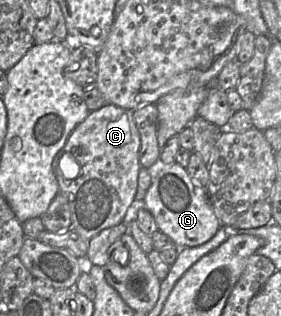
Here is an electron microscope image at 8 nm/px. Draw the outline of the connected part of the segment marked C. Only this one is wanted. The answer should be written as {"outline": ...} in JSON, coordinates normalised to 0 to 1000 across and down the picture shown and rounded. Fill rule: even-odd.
{"outline":[[[406,329],[327,351],[249,424],[228,468],[189,509],[214,608],[238,620],[256,684],[253,722],[292,753],[324,759],[359,731],[434,706],[480,630],[491,560],[498,424],[473,351]],[[238,484],[285,522],[281,557],[246,570],[224,557],[214,503]]]}

